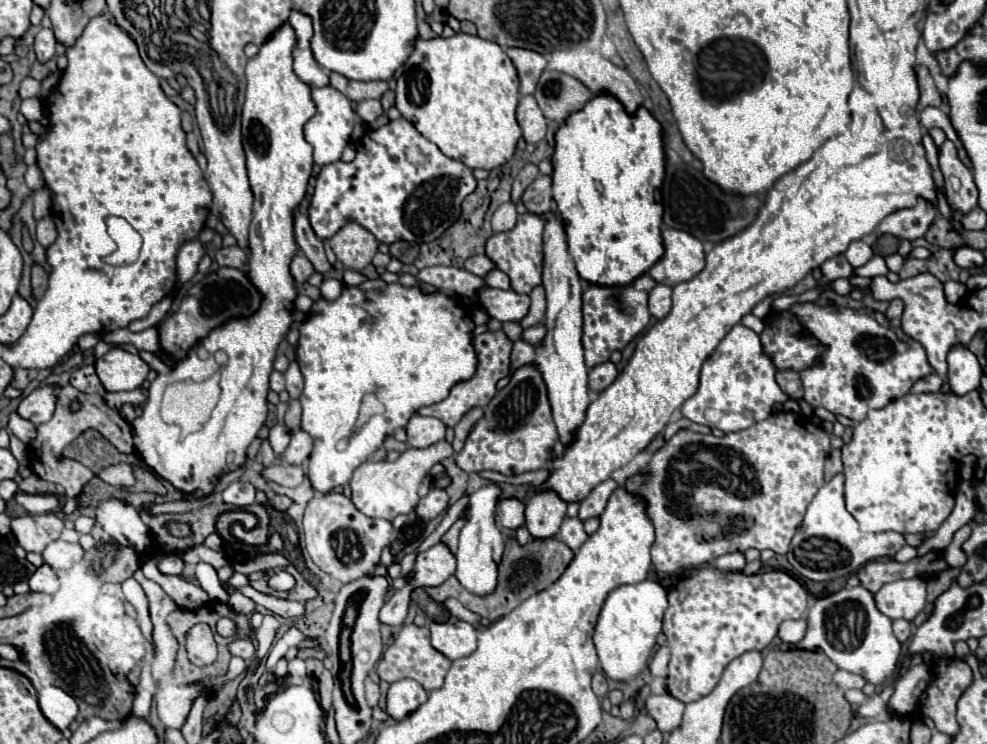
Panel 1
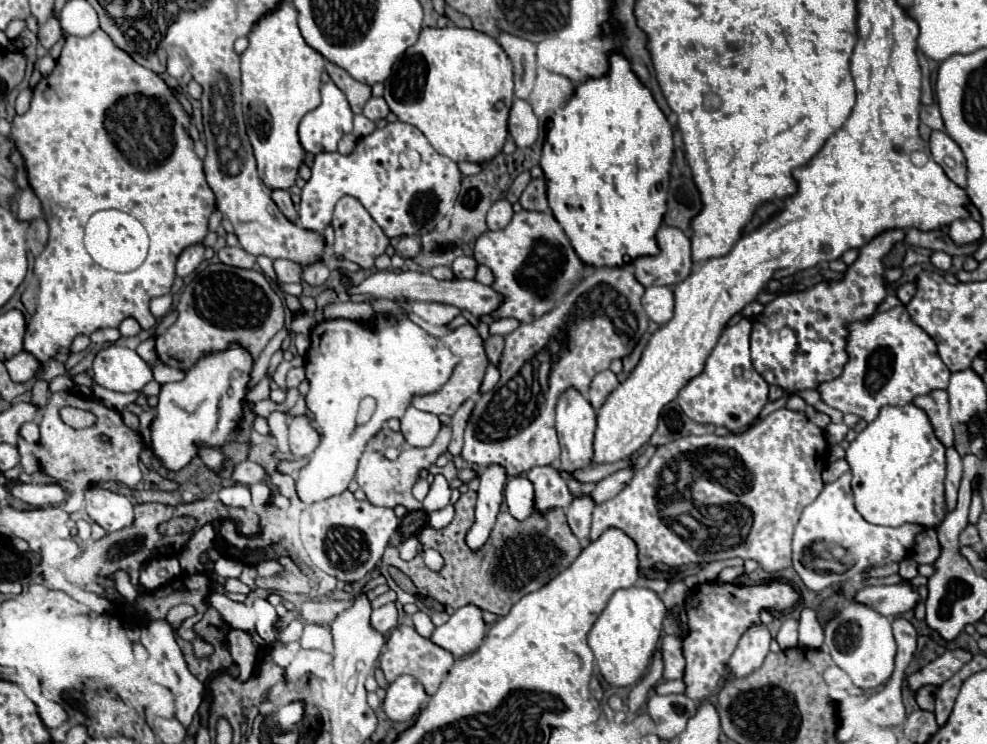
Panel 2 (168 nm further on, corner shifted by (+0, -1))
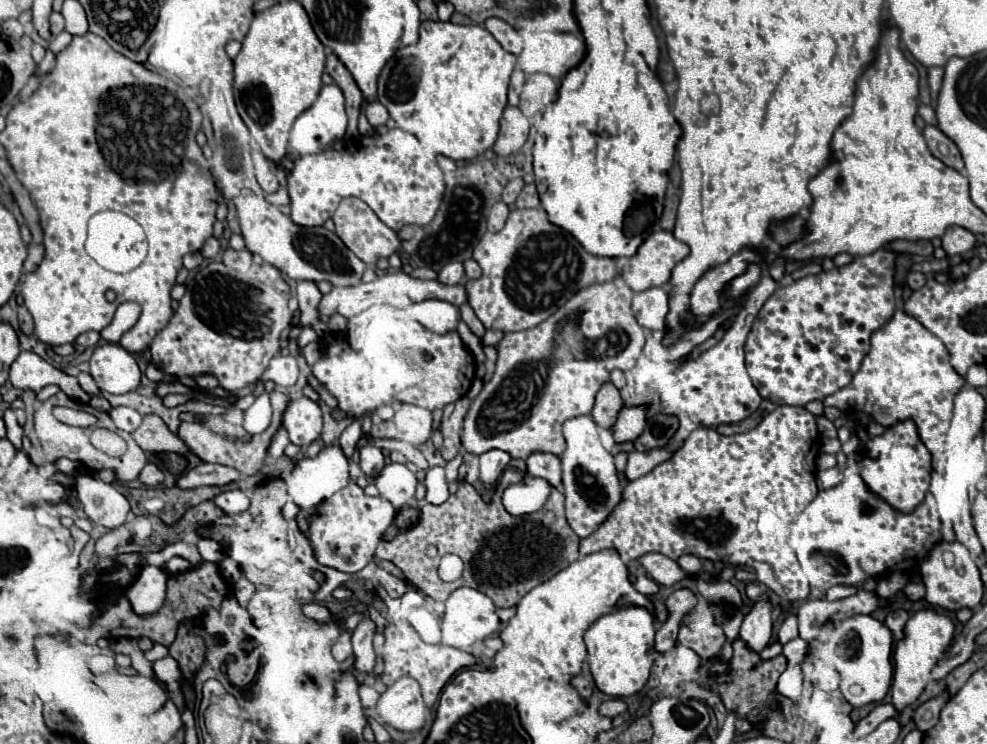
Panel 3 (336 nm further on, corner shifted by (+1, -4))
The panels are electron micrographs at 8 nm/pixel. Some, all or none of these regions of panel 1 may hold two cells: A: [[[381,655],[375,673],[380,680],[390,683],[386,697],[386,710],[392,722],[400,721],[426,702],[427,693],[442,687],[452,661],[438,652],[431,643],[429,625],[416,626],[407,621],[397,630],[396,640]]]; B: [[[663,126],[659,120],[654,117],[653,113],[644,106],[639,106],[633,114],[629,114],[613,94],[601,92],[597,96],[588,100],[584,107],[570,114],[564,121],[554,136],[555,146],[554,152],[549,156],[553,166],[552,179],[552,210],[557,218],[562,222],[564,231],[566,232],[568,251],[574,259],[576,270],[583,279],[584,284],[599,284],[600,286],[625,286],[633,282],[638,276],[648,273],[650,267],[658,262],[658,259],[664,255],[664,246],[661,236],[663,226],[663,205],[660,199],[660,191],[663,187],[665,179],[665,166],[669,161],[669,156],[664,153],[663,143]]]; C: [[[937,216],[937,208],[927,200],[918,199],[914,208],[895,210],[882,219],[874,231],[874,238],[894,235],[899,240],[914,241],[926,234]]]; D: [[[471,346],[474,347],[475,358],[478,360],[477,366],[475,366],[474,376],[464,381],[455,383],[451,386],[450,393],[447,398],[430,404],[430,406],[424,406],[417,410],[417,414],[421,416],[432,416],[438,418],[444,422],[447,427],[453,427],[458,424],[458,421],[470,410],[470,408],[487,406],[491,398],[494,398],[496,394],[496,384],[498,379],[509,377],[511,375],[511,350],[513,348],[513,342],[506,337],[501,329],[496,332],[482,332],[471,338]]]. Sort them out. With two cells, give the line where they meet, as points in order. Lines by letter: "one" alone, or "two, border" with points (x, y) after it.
A: two, border (390, 683), (403, 677), (410, 677), (415, 679), (427, 692)
B: one
C: one
D: one

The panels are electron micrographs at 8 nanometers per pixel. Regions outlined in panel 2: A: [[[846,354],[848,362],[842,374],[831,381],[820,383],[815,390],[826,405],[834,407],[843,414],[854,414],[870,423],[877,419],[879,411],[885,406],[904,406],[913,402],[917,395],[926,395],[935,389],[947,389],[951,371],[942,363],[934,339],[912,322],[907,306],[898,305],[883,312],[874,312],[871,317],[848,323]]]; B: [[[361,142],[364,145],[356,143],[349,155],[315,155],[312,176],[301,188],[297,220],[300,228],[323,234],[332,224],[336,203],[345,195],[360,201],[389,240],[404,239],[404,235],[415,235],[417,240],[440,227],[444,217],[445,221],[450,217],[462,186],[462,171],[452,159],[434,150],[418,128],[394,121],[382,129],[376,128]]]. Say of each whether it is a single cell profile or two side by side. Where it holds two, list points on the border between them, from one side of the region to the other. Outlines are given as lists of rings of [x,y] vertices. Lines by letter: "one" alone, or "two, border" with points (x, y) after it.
A: one
B: one

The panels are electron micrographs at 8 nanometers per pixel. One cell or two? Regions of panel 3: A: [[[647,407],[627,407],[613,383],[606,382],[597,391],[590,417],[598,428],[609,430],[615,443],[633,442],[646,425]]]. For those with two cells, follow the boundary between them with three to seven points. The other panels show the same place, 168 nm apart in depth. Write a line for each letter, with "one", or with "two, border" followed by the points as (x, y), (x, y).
A: two, border (624, 405), (618, 412), (610, 431)

